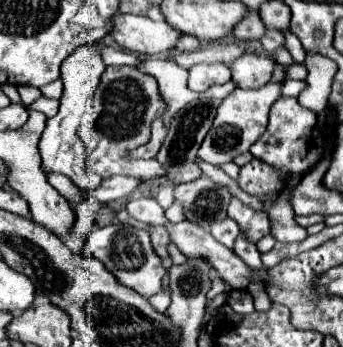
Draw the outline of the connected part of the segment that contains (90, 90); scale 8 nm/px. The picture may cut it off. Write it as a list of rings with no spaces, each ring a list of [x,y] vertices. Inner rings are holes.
[[[83,45],[81,49],[77,49],[73,55],[69,55],[61,63],[61,69],[59,69],[61,71],[59,79],[63,81],[61,107],[59,107],[59,113],[55,117],[47,119],[47,127],[45,127],[41,141],[39,141],[43,169],[69,177],[81,191],[85,191],[89,195],[95,193],[95,189],[101,185],[103,179],[85,169],[85,151],[83,151],[81,139],[77,137],[77,129],[79,129],[79,123],[81,123],[85,109],[91,105],[95,89],[99,87],[99,79],[101,79],[99,75],[103,73],[103,69],[105,69],[105,65],[101,61],[97,45]]]

